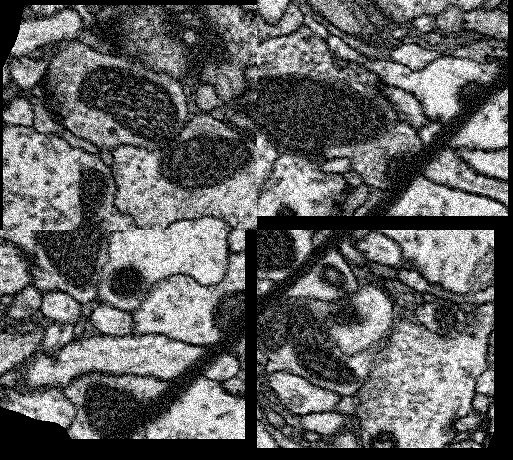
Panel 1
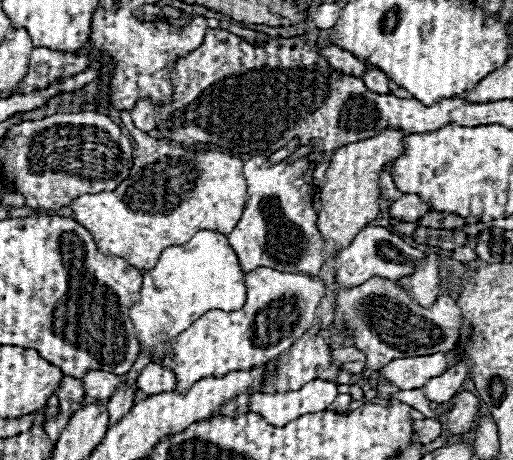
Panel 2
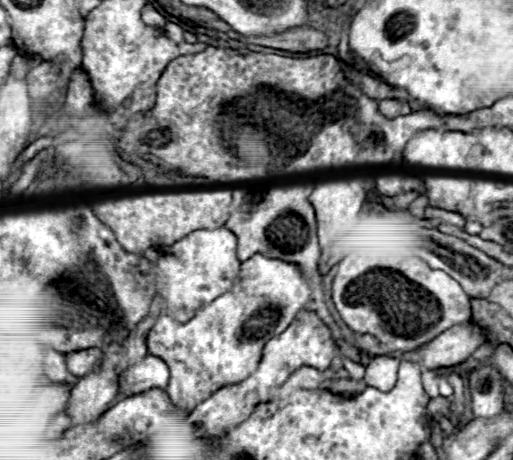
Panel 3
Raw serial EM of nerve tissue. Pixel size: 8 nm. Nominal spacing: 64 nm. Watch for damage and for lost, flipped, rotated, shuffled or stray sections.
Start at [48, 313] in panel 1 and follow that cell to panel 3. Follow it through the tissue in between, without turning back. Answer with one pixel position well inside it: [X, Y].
[79, 364]

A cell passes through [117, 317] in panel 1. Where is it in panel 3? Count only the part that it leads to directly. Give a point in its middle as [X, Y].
[150, 373]

